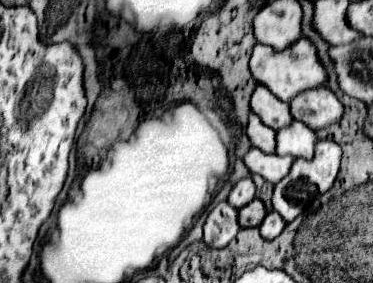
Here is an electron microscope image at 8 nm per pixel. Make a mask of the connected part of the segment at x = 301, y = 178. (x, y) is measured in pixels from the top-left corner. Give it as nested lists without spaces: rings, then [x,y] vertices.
[[[319,140],[315,144],[315,156],[311,160],[303,160],[303,158],[297,158],[289,170],[289,174],[275,184],[273,188],[273,210],[279,212],[283,216],[285,222],[291,222],[295,220],[299,214],[303,214],[311,202],[325,194],[333,182],[335,182],[335,176],[339,172],[339,162],[341,162],[341,146],[335,144],[333,140]]]

